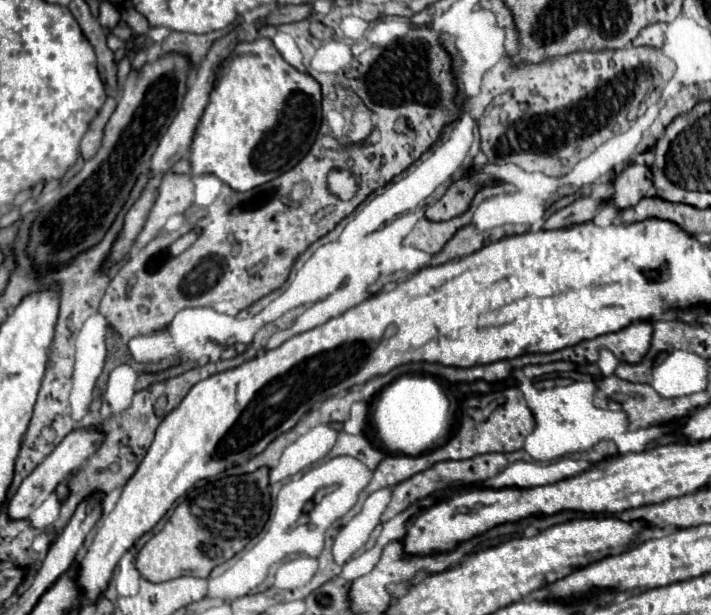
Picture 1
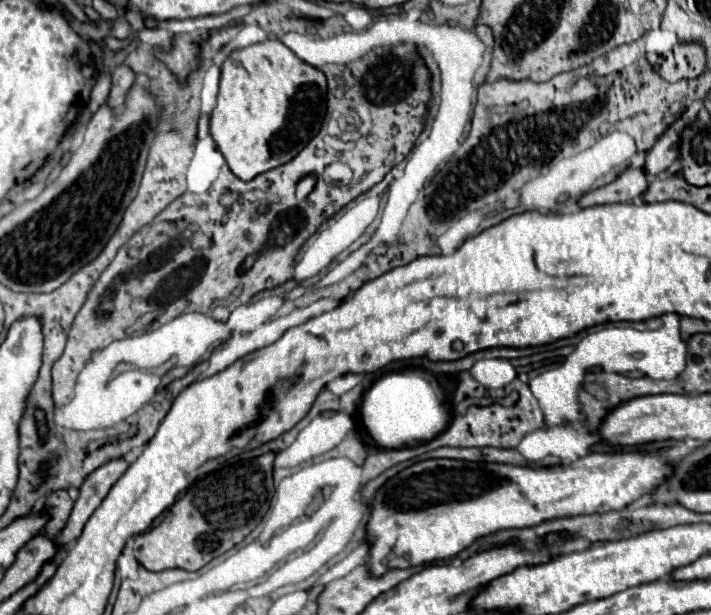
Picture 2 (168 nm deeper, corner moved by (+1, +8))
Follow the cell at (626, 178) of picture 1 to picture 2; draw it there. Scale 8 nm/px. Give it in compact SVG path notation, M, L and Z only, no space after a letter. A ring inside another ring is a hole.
M669 128L657 140L657 144L649 150L649 156L645 162L647 174L659 174L679 158L679 140L681 140L681 130L675 130L675 128Z

